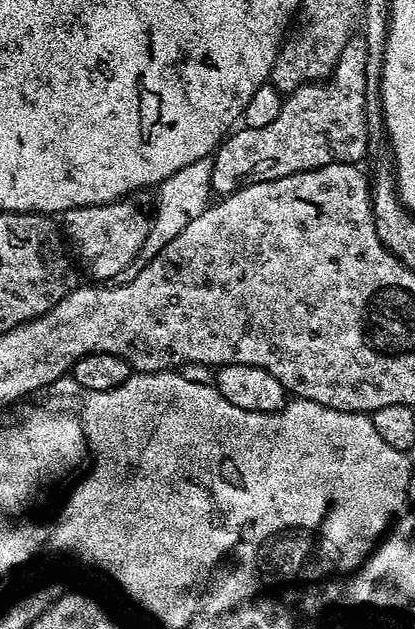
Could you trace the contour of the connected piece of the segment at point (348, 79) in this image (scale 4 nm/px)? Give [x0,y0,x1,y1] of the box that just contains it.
[210,33,369,197]

